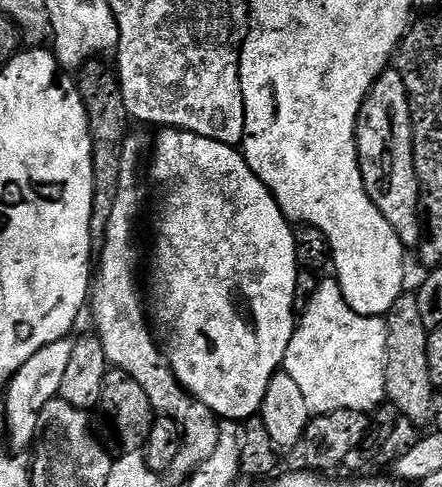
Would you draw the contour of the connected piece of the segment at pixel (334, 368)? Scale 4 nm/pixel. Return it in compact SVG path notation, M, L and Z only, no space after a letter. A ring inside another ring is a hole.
M321 280L307 308L300 311L283 370L299 387L307 408L314 415L340 410L370 412L386 401L386 354L385 318L368 318L355 313L337 285Z

